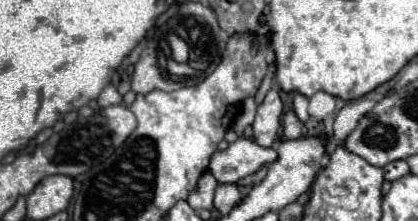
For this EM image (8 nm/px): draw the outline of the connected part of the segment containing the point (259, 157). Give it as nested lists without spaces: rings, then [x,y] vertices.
[[[238,138],[226,150],[214,152],[208,172],[222,184],[236,184],[272,160],[276,160],[274,148],[262,148],[250,138]]]

